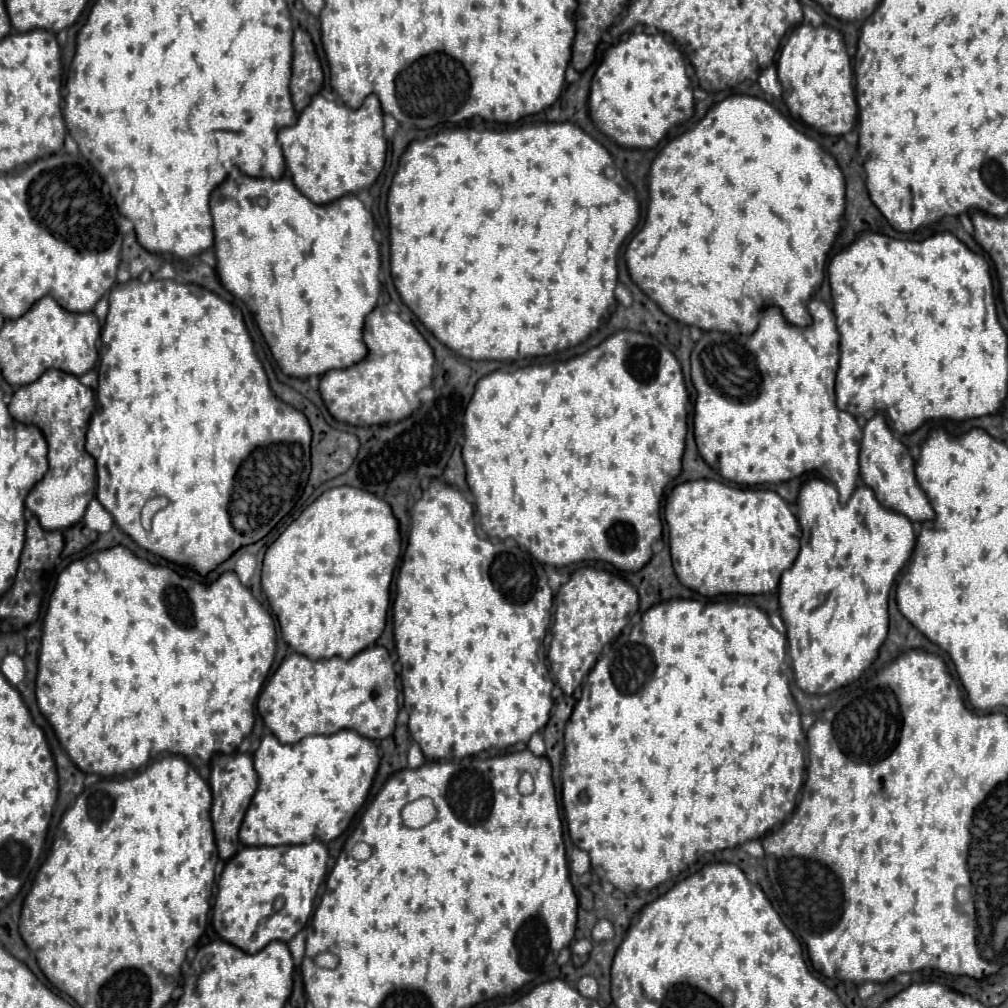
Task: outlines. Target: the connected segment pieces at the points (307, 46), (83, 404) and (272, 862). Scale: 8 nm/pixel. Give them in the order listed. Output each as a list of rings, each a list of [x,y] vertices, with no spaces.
[[[295,29],[293,37],[293,67],[291,67],[291,97],[295,111],[303,111],[309,99],[319,93],[323,83],[323,71],[315,55],[313,41],[307,31]]]
[[[49,369],[37,381],[17,389],[9,403],[11,417],[29,425],[37,423],[49,445],[49,471],[25,499],[25,507],[37,515],[45,531],[67,529],[79,523],[89,501],[95,497],[95,459],[85,451],[85,433],[93,407],[93,391],[79,383],[75,375],[57,369]]]
[[[311,841],[303,845],[283,845],[283,847],[243,847],[233,855],[221,873],[215,905],[213,905],[213,929],[221,939],[241,947],[245,953],[257,953],[271,941],[291,941],[307,923],[313,903],[327,875],[327,847],[321,841]]]

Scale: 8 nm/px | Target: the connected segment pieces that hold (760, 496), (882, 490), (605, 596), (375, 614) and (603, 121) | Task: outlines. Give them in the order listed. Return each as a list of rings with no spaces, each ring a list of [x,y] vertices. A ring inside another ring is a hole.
[[[695,479],[675,485],[665,499],[665,521],[677,579],[705,597],[727,593],[759,595],[777,589],[781,571],[789,569],[797,557],[797,535],[801,535],[801,531],[797,531],[797,517],[793,514],[789,504],[769,489],[731,487],[713,479]]]
[[[881,413],[871,417],[863,427],[863,439],[859,449],[859,475],[863,483],[873,489],[877,501],[883,507],[889,507],[891,511],[901,511],[911,521],[929,519],[929,515],[933,515],[933,511],[929,511],[929,499],[925,499],[925,493],[921,491],[913,475],[913,459],[907,447],[891,433]]]
[[[581,567],[577,569],[569,581],[565,585],[561,585],[561,589],[555,595],[555,623],[551,627],[551,647],[549,647],[549,663],[551,663],[551,671],[559,683],[559,687],[563,689],[565,695],[571,695],[583,681],[583,677],[591,671],[591,667],[597,661],[597,655],[601,653],[603,645],[609,643],[611,639],[615,639],[623,627],[629,623],[631,615],[637,613],[639,609],[639,597],[637,591],[627,585],[621,577],[613,577],[609,571],[605,569],[595,569],[595,567]]]
[[[349,485],[343,487],[333,487],[329,491],[325,491],[323,495],[319,495],[265,551],[265,559],[263,559],[263,571],[261,571],[261,587],[267,600],[269,601],[270,610],[274,617],[281,625],[281,635],[283,641],[295,649],[297,653],[309,657],[309,659],[331,659],[331,657],[341,657],[341,659],[351,659],[353,655],[357,655],[357,651],[363,651],[365,647],[373,645],[379,635],[385,629],[385,615],[387,615],[387,607],[389,607],[389,585],[393,579],[393,571],[397,565],[401,553],[401,537],[399,537],[399,527],[397,527],[397,519],[391,513],[391,507],[387,501],[375,497],[369,491],[361,491]]]
[[[631,33],[625,41],[611,45],[591,79],[589,91],[589,115],[593,123],[611,139],[615,139],[621,147],[629,149],[651,149],[655,147],[667,131],[687,121],[693,115],[693,91],[687,77],[684,58],[675,45],[671,45],[661,33]]]

